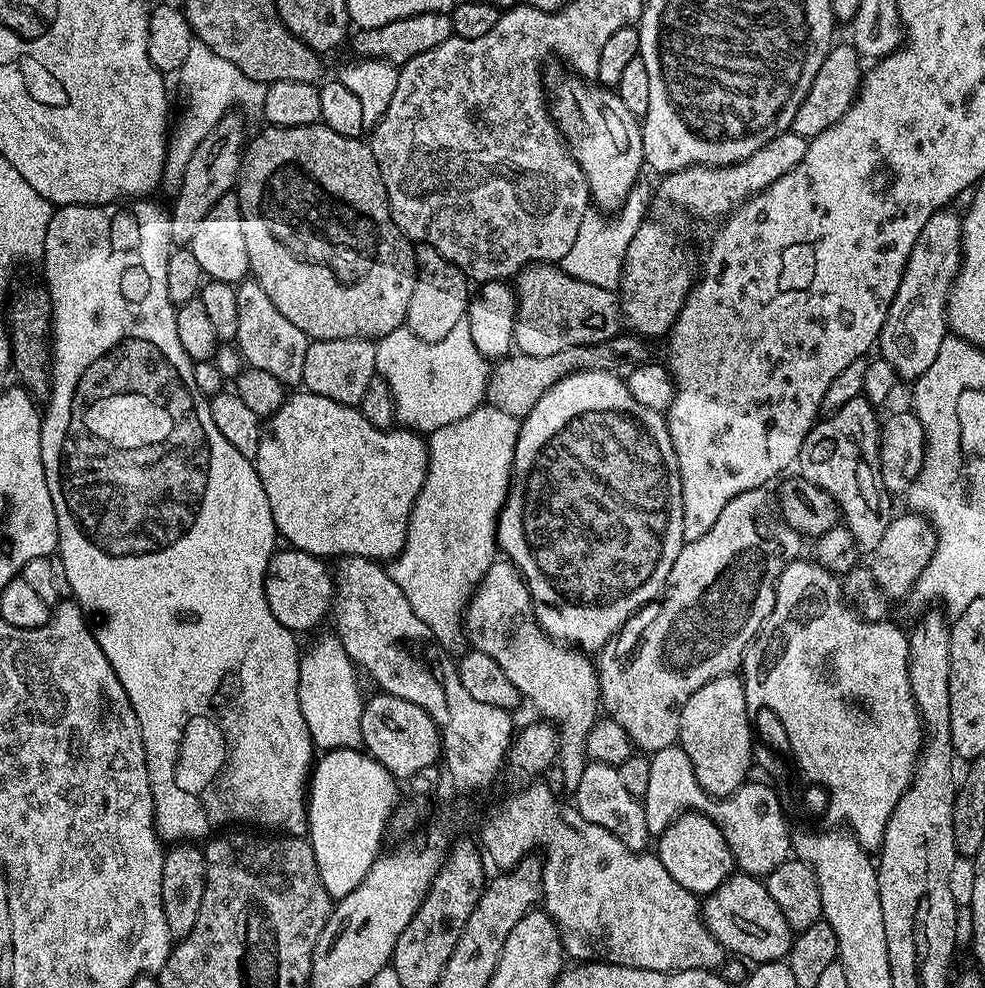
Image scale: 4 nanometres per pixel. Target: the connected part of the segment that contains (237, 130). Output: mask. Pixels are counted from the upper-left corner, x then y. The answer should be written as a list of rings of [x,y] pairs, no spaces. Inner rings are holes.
[[[227,114],[206,138],[199,142],[194,154],[186,164],[185,173],[181,176],[181,186],[170,204],[170,234],[173,245],[191,245],[195,232],[206,219],[206,214],[218,202],[218,198],[229,195],[235,189],[240,175],[240,157],[244,155],[246,135],[244,136],[243,115]],[[238,115],[238,116],[236,116]]]

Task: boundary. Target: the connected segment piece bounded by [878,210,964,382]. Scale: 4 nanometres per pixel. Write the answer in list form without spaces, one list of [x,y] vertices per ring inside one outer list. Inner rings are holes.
[[[941,210],[934,213],[930,222],[922,226],[922,234],[918,234],[918,242],[914,242],[914,250],[910,250],[910,258],[906,258],[906,266],[902,270],[902,278],[898,282],[898,294],[894,294],[894,302],[890,302],[886,322],[880,331],[878,341],[879,355],[892,364],[897,377],[901,381],[915,382],[934,363],[934,357],[942,347],[944,337],[949,335],[948,327],[948,295],[952,293],[952,284],[960,272],[962,263],[962,220],[952,210]]]

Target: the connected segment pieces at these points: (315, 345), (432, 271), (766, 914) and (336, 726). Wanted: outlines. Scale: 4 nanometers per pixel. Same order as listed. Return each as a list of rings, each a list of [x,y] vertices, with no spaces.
[[[342,338],[341,340],[314,340],[309,343],[306,350],[306,363],[303,366],[303,387],[314,394],[322,394],[322,398],[334,398],[334,402],[359,405],[362,394],[370,386],[376,375],[376,346],[371,340],[355,340],[354,338]]]
[[[417,243],[415,249],[416,285],[414,286],[414,294],[410,294],[406,327],[415,336],[422,338],[422,342],[438,342],[442,338],[446,338],[446,334],[450,334],[450,330],[454,330],[454,326],[458,326],[460,320],[465,319],[470,299],[470,288],[468,292],[470,281],[462,270],[458,270],[458,266],[454,266],[454,262],[442,258],[442,254],[438,254],[438,250],[434,250],[434,246]]]
[[[747,874],[729,876],[726,882],[722,882],[722,886],[718,886],[718,890],[703,897],[702,911],[704,924],[710,930],[710,934],[714,934],[716,941],[724,947],[725,953],[732,955],[733,952],[736,955],[733,957],[739,958],[741,961],[752,960],[753,965],[768,964],[771,960],[783,961],[787,957],[788,951],[792,949],[794,939],[792,928],[783,917],[782,910],[778,910],[778,902],[774,902],[774,898],[770,898],[770,890],[763,879]]]
[[[334,634],[322,637],[301,655],[298,700],[313,745],[322,752],[362,746],[361,710],[364,696],[358,686],[358,670]]]

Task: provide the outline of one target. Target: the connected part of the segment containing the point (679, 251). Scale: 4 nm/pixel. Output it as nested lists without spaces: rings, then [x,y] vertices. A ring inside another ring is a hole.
[[[791,130],[778,134],[762,150],[754,150],[750,158],[737,164],[712,168],[695,164],[677,172],[667,173],[650,196],[646,219],[638,226],[638,234],[626,246],[626,258],[620,275],[618,299],[623,323],[633,333],[645,338],[667,337],[698,279],[698,256],[688,249],[684,232],[692,220],[716,220],[733,212],[737,206],[756,196],[766,186],[778,182],[782,174],[794,170],[802,162],[808,140]]]

